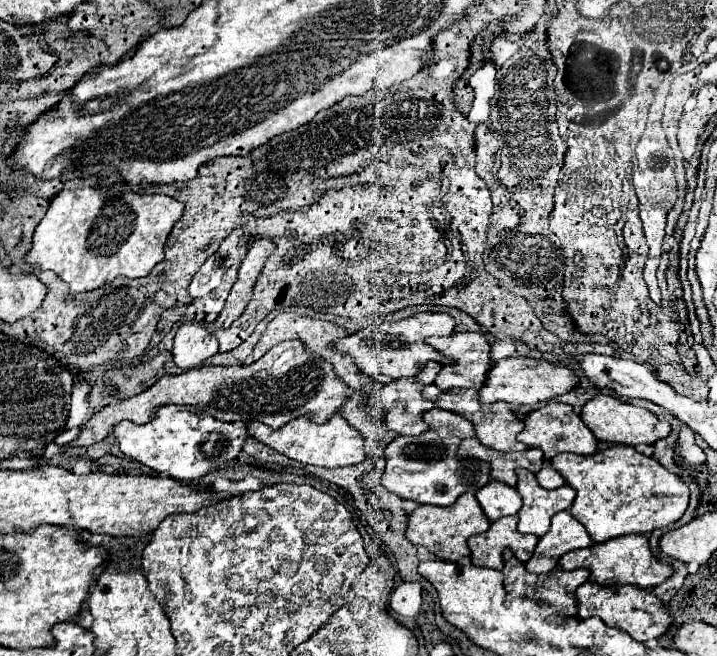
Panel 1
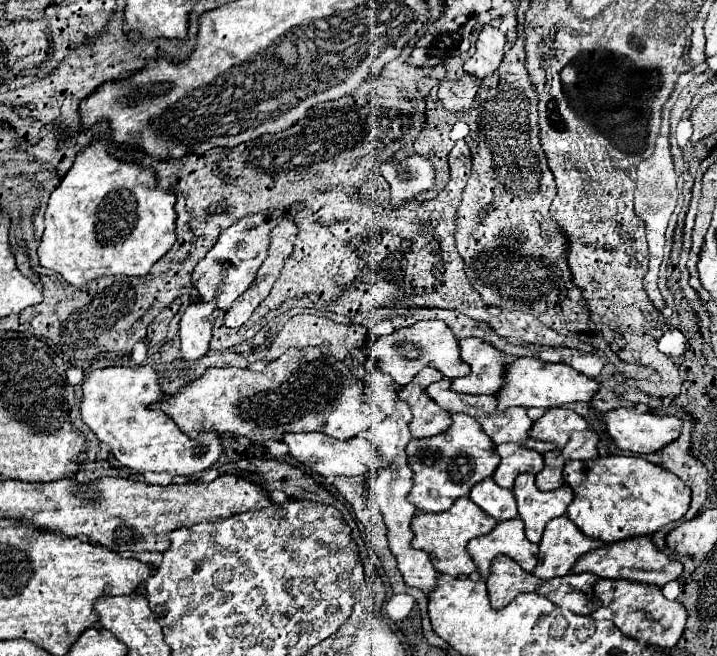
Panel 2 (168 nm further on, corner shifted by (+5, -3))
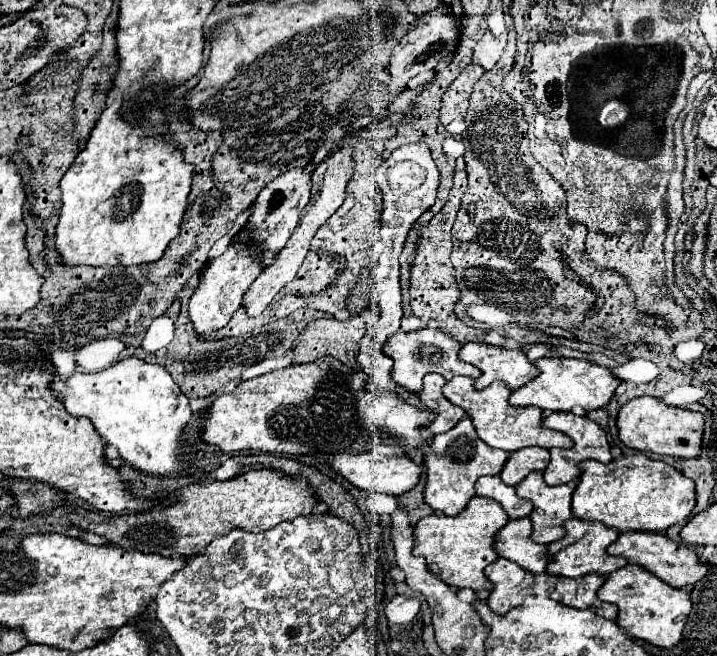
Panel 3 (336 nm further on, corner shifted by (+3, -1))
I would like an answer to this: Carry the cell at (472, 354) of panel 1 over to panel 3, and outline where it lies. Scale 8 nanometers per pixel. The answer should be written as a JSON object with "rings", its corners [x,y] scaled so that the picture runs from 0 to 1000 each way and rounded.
{"rings":[[[649,523],[640,535],[640,547],[671,563],[671,575],[662,578],[662,593],[676,593],[688,581],[702,581],[718,596],[749,572],[746,556],[727,532]]]}

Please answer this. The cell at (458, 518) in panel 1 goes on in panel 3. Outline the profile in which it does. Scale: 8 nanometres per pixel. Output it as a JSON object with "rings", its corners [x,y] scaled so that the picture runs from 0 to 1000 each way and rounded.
{"rings":[[[660,758],[651,767],[651,776],[646,782],[637,782],[632,788],[626,785],[598,785],[590,788],[579,800],[579,846],[590,846],[596,852],[596,864],[604,877],[609,877],[615,886],[632,895],[654,895],[660,901],[665,898],[682,898],[685,889],[676,883],[674,867],[693,852],[693,843],[688,837],[690,813],[710,794],[707,782],[696,767],[690,767],[682,758]]]}

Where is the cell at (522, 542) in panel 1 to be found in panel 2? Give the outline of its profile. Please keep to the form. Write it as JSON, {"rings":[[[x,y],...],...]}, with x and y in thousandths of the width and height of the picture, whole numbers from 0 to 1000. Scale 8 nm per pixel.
{"rings":[[[710,791],[710,794],[696,794],[693,803],[671,819],[662,819],[654,825],[651,840],[660,849],[668,877],[674,883],[682,880],[685,870],[685,855],[690,846],[707,846],[724,864],[735,873],[743,873],[749,861],[749,846],[752,837],[749,831],[738,828],[729,813],[729,794],[727,791]]]}

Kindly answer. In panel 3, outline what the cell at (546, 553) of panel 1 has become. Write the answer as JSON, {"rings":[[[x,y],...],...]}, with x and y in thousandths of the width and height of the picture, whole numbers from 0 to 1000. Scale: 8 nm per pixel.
{"rings":[[[796,788],[788,794],[788,819],[782,819],[774,828],[766,828],[766,858],[763,858],[763,873],[768,877],[782,877],[782,880],[810,880],[819,873],[838,873],[849,877],[866,864],[874,861],[869,849],[852,849],[844,843],[844,837],[861,822],[861,809],[852,803],[844,803],[838,797],[824,797],[824,794],[810,794]]]}

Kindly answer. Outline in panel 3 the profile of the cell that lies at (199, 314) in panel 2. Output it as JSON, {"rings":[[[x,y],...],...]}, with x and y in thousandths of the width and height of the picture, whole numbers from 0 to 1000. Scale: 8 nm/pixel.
{"rings":[[[328,367],[319,373],[319,380],[308,392],[291,398],[289,413],[280,419],[275,441],[264,456],[264,486],[278,517],[286,517],[294,505],[303,505],[319,492],[322,480],[336,468],[339,447],[347,441],[347,434],[358,425],[364,413],[367,407],[361,401],[356,401],[342,386],[331,386]]]}

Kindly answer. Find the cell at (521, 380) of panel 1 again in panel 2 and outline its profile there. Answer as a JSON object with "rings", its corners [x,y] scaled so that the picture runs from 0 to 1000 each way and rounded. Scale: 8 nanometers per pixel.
{"rings":[[[724,544],[724,547],[718,547],[718,553],[713,553],[707,559],[704,587],[696,596],[693,611],[696,611],[699,623],[710,623],[715,617],[768,623],[768,620],[782,620],[791,614],[824,611],[824,605],[833,599],[833,593],[835,593],[833,581],[816,575],[813,569],[802,566],[799,559],[794,559],[788,553],[760,553],[760,550],[743,547],[743,544]]]}

